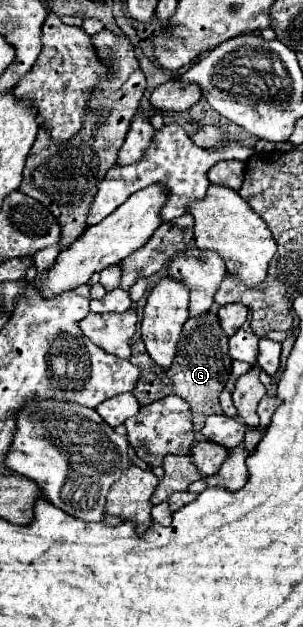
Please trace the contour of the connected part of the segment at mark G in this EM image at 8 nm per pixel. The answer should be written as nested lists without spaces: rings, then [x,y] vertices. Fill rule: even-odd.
[[[206,312],[206,316],[188,318],[184,324],[180,342],[178,342],[178,354],[176,354],[170,370],[158,368],[154,364],[154,360],[148,356],[144,344],[140,340],[136,340],[132,344],[130,362],[140,368],[140,380],[138,380],[136,388],[132,390],[132,394],[136,396],[136,400],[140,404],[150,404],[168,394],[180,396],[182,400],[186,400],[190,404],[192,416],[194,416],[194,428],[200,430],[208,416],[222,414],[218,396],[226,386],[226,380],[230,376],[230,364],[232,364],[232,358],[228,356],[226,340],[228,340],[228,336],[222,332],[222,328],[216,320],[216,314]]]

